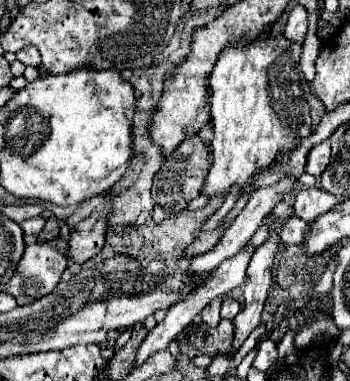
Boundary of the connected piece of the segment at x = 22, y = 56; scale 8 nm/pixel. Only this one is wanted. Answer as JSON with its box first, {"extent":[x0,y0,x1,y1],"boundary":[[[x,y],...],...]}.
{"extent":[17,45,41,67],"boundary":[[[27,45],[21,51],[17,51],[17,59],[23,65],[33,65],[33,67],[39,67],[41,65],[41,55],[39,55],[39,51],[33,45]]]}

